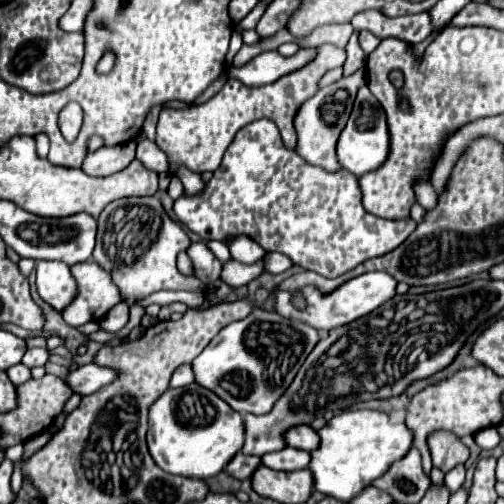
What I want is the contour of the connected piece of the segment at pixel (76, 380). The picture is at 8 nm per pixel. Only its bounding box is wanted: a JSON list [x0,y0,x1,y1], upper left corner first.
[64,363,116,397]

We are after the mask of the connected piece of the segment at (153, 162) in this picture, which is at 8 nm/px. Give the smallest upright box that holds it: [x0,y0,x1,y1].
[136,139,170,173]

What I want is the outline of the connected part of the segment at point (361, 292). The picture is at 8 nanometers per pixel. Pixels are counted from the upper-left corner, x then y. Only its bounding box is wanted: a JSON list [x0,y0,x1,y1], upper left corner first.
[276,271,398,331]

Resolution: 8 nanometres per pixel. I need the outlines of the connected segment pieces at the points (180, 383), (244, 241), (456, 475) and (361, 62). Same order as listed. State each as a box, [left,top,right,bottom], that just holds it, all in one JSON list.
[[170,365,194,389],[228,237,264,265],[444,465,464,491],[343,31,366,76]]

